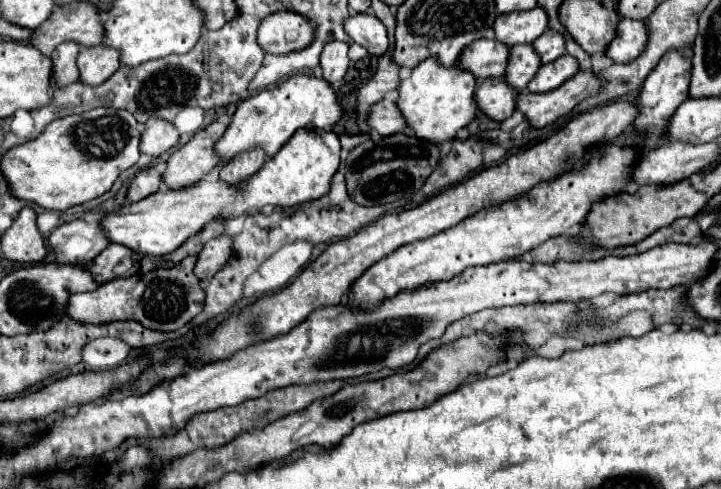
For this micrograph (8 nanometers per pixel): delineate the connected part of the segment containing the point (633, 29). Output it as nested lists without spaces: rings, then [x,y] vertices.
[[[624,18],[620,20],[616,38],[608,46],[606,54],[616,62],[630,62],[636,56],[640,56],[640,52],[644,52],[646,44],[648,44],[646,22]]]

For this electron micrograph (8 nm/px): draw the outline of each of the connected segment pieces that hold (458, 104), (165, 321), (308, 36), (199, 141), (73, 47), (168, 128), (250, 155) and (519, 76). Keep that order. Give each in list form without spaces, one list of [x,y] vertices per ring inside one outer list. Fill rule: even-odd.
[[[430,56],[420,62],[406,80],[402,80],[398,88],[398,106],[408,126],[414,130],[414,136],[430,140],[434,144],[442,144],[446,140],[452,140],[460,128],[472,122],[478,110],[474,96],[476,86],[478,82],[468,70],[462,70],[460,66],[444,66],[436,60],[436,56]]]
[[[188,256],[172,268],[154,268],[142,276],[130,276],[100,284],[92,292],[72,296],[68,314],[80,322],[106,324],[114,320],[136,320],[150,330],[172,332],[192,322],[204,308],[206,292],[202,280],[194,274],[198,256]]]
[[[296,12],[270,14],[258,28],[258,44],[272,54],[286,54],[304,50],[312,44],[316,28],[312,22]]]
[[[214,120],[204,130],[196,132],[190,142],[186,142],[168,158],[164,182],[170,188],[190,186],[202,180],[212,168],[216,168],[220,164],[220,156],[216,156],[214,144],[226,132],[226,128],[226,124]],[[206,138],[210,144],[206,144]]]
[[[64,42],[60,48],[52,52],[52,64],[54,64],[54,82],[56,86],[66,86],[72,84],[80,78],[76,58],[80,54],[80,44],[76,42]]]
[[[152,118],[146,122],[146,128],[142,132],[140,152],[150,156],[160,156],[170,148],[176,148],[178,142],[180,142],[180,132],[172,122],[162,118]]]
[[[254,146],[252,150],[240,152],[238,156],[234,156],[232,160],[228,160],[226,164],[220,166],[220,178],[224,182],[230,184],[238,184],[246,178],[250,178],[266,160],[266,154],[260,146]]]
[[[516,44],[510,48],[510,60],[504,76],[508,84],[522,90],[536,76],[540,66],[542,66],[540,54],[534,50],[532,44]]]

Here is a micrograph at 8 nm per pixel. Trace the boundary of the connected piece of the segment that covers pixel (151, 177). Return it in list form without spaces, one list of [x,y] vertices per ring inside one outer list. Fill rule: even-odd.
[[[144,168],[132,180],[132,184],[128,188],[128,200],[138,202],[138,200],[158,192],[160,186],[162,186],[162,174],[156,168]]]

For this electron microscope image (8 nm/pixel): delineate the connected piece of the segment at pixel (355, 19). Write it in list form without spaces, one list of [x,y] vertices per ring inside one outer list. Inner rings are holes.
[[[372,14],[350,16],[344,22],[344,30],[352,38],[352,42],[364,46],[372,56],[382,56],[390,46],[384,24]]]

